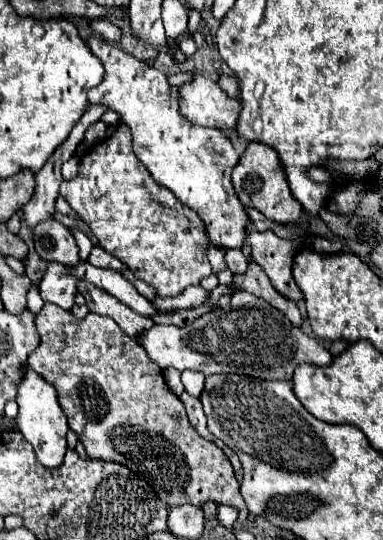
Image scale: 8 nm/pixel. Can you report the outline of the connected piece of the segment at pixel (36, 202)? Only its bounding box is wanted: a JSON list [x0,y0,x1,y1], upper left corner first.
[22,107,102,231]

